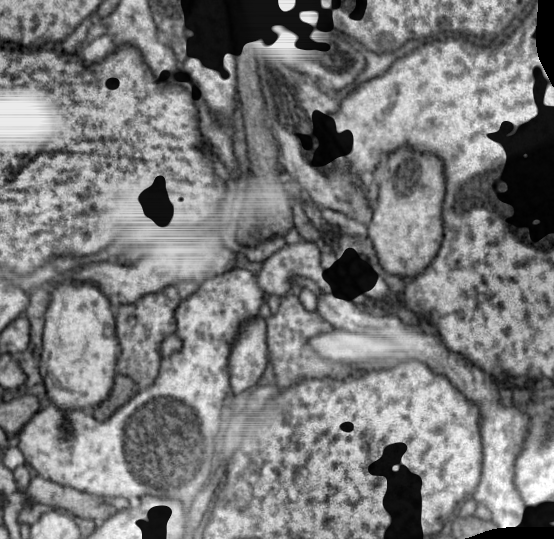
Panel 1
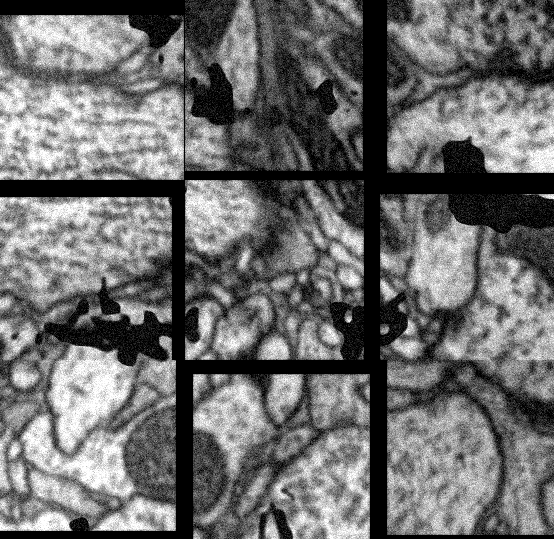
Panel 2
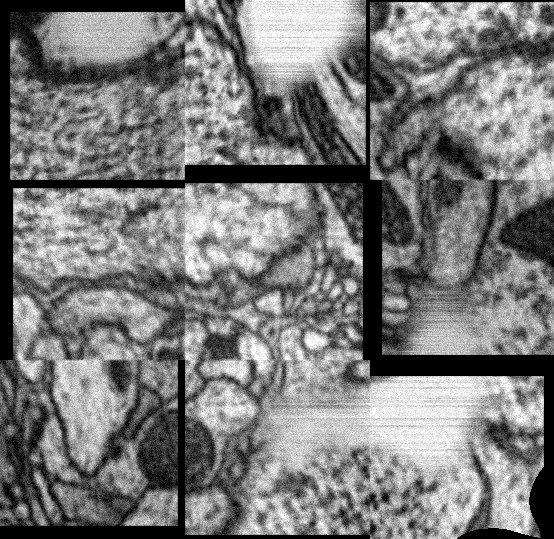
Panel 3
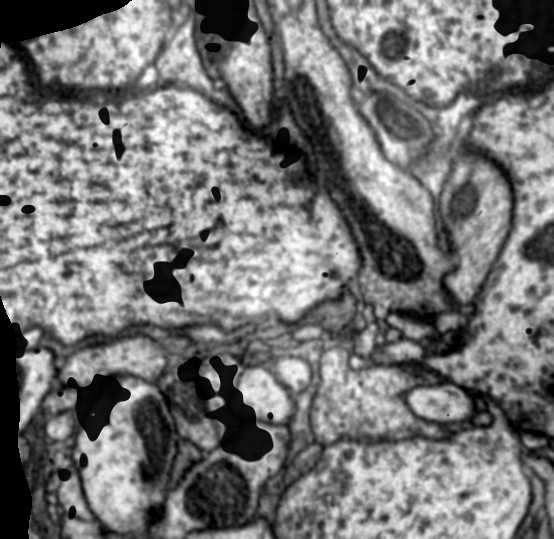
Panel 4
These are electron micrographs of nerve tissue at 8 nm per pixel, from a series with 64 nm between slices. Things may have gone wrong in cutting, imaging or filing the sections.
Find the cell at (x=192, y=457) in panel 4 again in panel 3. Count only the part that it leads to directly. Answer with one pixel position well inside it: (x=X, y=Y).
(x=148, y=401)

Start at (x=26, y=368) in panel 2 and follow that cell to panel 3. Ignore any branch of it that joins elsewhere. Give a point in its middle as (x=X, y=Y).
(x=29, y=361)

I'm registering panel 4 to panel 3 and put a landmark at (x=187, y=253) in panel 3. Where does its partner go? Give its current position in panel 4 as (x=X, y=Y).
(x=231, y=294)

